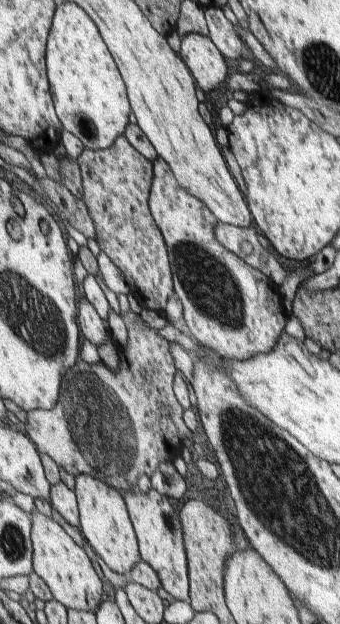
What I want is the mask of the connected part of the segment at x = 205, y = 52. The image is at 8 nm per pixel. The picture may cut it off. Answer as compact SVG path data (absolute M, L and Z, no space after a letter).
M189 34L181 39L180 56L192 70L198 86L208 93L228 80L227 61L215 42L203 34Z

